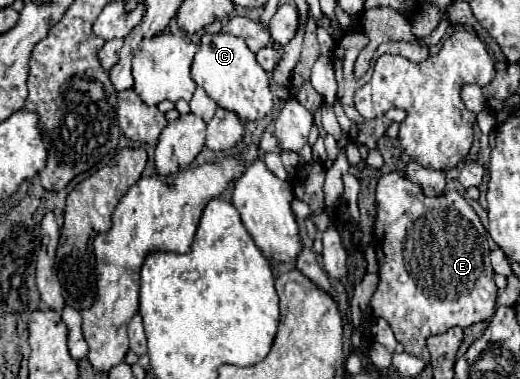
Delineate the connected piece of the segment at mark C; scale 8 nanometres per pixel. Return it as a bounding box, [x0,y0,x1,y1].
[192,33,274,121]

